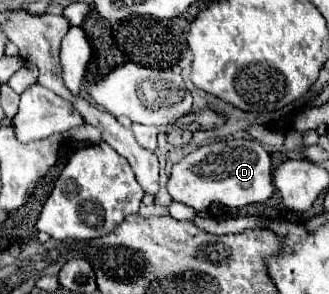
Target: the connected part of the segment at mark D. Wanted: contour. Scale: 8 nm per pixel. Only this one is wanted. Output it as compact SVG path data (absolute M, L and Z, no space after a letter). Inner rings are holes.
M220 140L200 146L176 162L170 170L168 192L174 202L186 204L198 212L210 204L242 208L266 202L272 196L272 162L268 152L254 140Z

